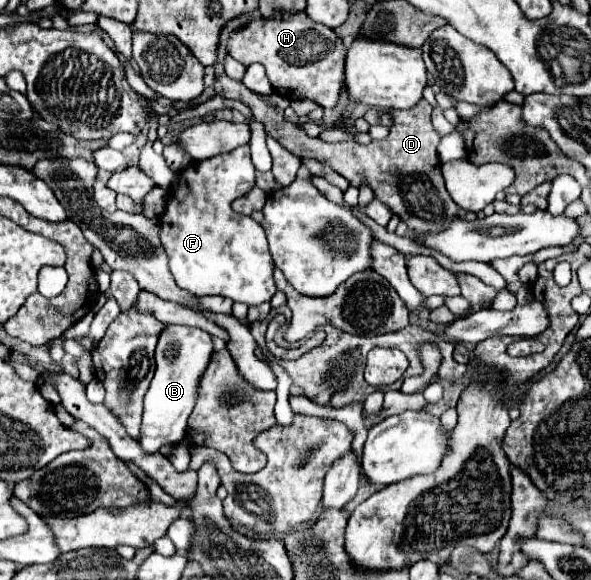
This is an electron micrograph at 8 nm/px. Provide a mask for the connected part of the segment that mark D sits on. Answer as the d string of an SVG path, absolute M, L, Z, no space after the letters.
M228 76L216 78L214 82L216 94L224 98L234 98L244 102L252 116L266 126L266 132L278 140L286 150L296 154L298 158L318 158L320 162L332 166L338 174L342 174L352 186L360 186L360 182L368 182L368 186L374 190L374 194L390 206L394 214L398 214L410 230L444 230L452 218L476 218L476 214L462 210L456 206L456 202L450 198L444 178L440 172L440 156L436 152L442 136L434 130L430 122L432 106L422 98L414 108L408 110L388 110L392 118L390 134L384 140L374 140L368 146L356 144L356 142L336 142L328 144L320 138L310 138L304 134L304 130L284 118L284 108L280 108L280 94L262 96L252 90L248 90L242 82L236 82Z

